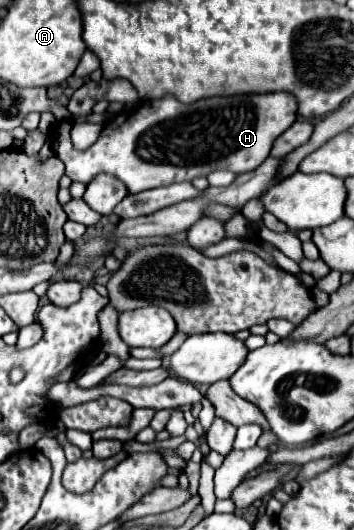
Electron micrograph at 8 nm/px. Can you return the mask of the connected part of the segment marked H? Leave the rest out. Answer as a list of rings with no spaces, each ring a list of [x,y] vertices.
[[[279,92],[279,94],[251,94],[251,96],[231,96],[231,98],[207,98],[199,100],[195,104],[181,104],[173,96],[165,96],[161,100],[143,102],[133,114],[121,112],[117,116],[111,116],[99,140],[87,148],[85,152],[79,152],[73,148],[69,130],[73,127],[73,121],[64,120],[53,132],[59,148],[57,156],[65,164],[65,174],[71,180],[87,184],[95,174],[107,172],[123,180],[130,194],[137,194],[145,190],[179,182],[179,178],[197,178],[199,174],[211,174],[213,170],[231,170],[235,174],[245,174],[269,156],[269,150],[277,136],[281,136],[293,122],[297,120],[297,102],[291,94]]]

